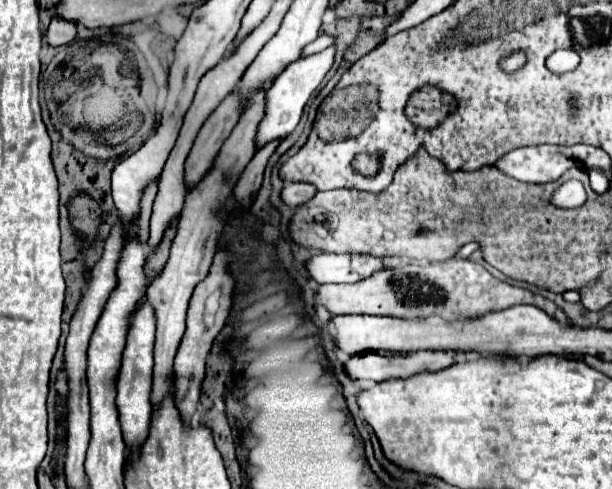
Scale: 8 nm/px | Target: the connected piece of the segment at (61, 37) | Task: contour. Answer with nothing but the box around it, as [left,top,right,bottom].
[47,17,79,45]

